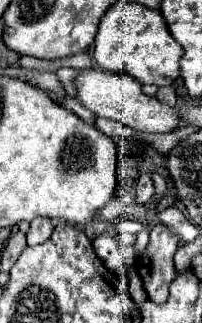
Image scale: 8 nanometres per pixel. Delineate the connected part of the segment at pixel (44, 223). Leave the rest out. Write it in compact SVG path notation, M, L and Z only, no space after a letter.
M36 218L28 230L28 246L36 246L50 240L52 232L54 232L54 226L48 218Z

